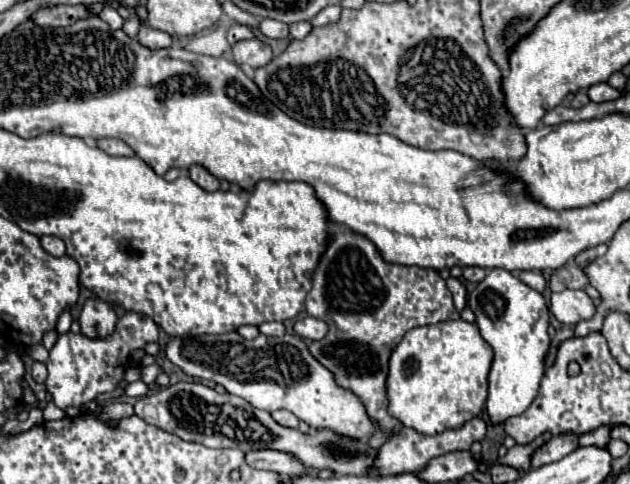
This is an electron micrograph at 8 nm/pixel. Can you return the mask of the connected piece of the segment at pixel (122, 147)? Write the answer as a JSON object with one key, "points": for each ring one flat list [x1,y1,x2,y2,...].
{"points":[[116,138,98,140,98,148,104,150,106,154,112,154,112,156,134,156,134,150,126,142,116,140]]}

